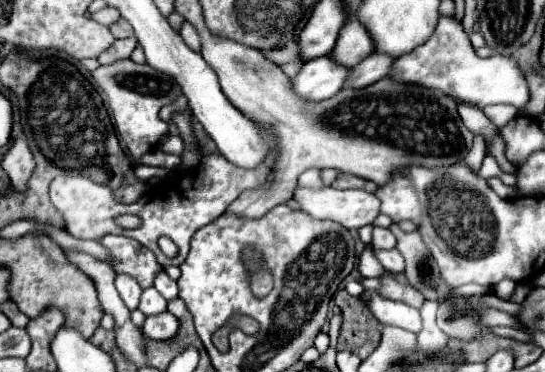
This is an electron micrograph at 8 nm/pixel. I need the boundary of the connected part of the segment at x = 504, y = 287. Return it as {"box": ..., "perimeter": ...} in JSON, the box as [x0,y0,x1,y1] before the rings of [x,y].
{"box":[494,279,516,299],"perimeter":[[[502,279],[502,281],[494,287],[494,293],[496,293],[498,297],[502,297],[502,299],[508,299],[508,297],[514,293],[514,287],[516,287],[516,283],[514,283],[512,279]]]}

